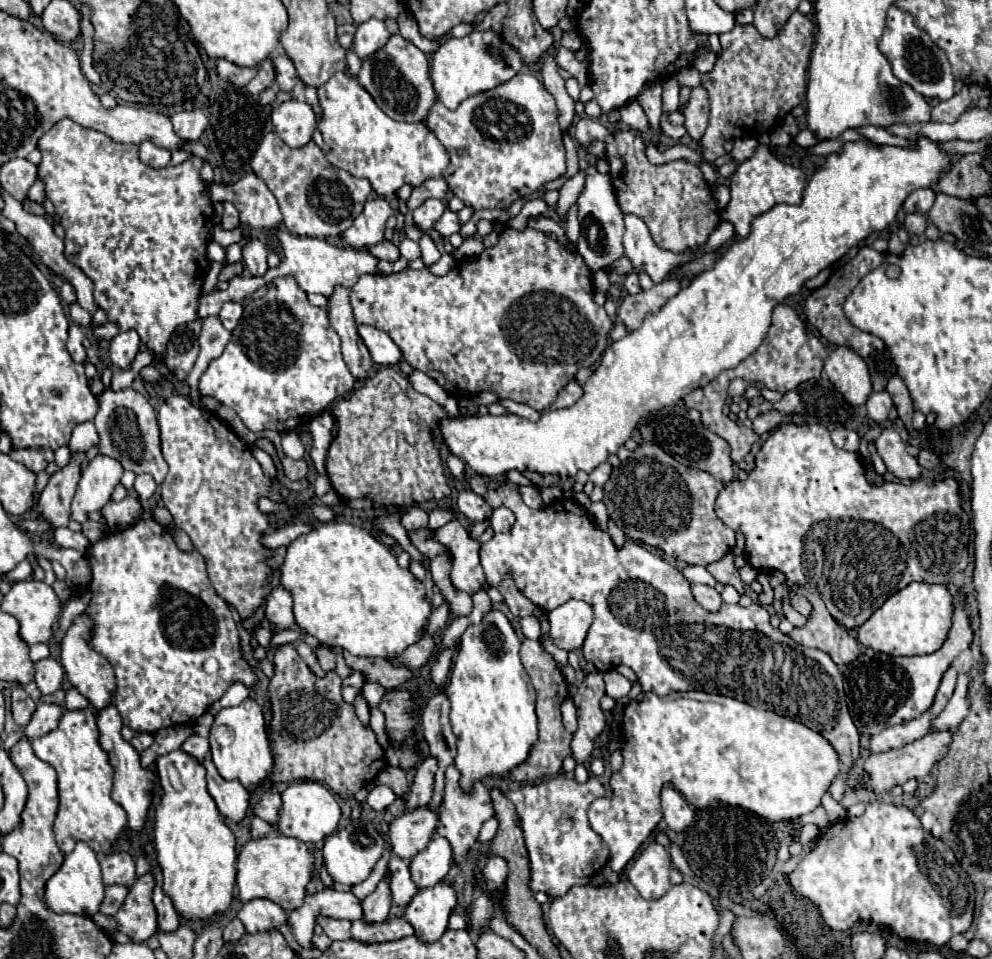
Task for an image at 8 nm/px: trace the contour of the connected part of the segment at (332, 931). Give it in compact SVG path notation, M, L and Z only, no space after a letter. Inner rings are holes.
M320 918L320 926L330 940L346 940L350 936L350 922L348 920L334 920L334 918Z

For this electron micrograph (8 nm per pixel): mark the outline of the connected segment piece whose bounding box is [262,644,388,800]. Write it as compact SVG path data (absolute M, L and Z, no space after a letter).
M284 644L274 652L274 676L268 684L268 704L272 708L272 720L270 720L270 748L274 756L274 764L270 774L262 780L262 784L278 782L298 782L298 780L318 780L320 784L328 786L332 792L336 792L340 798L352 800L354 794L366 786L366 782L372 782L380 770L384 770L386 758L384 748L380 746L374 730L370 726L364 726L358 716L354 704L348 704L342 700L342 678L336 674L336 678L318 678L298 656L292 644Z

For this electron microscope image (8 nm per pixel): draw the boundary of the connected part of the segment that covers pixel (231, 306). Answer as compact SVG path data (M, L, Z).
M226 302L218 314L218 318L226 330L234 330L240 316L242 316L242 304L240 302Z

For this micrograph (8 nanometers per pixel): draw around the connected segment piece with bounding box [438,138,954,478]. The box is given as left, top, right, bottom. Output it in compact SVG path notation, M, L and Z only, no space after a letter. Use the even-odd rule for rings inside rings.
M930 138L914 140L912 148L874 144L872 140L846 142L840 152L828 154L824 164L816 168L804 190L802 204L776 204L772 210L756 216L750 236L726 246L712 270L690 280L690 284L668 300L660 312L646 316L638 330L614 342L602 354L594 374L582 386L582 398L574 406L566 410L546 410L538 422L514 414L444 418L438 424L444 444L476 474L490 478L502 476L508 470L532 470L540 474L558 474L562 478L568 474L574 476L578 470L592 472L592 468L606 462L608 454L616 454L616 450L632 436L632 430L642 416L664 406L674 406L694 388L712 382L722 370L736 368L742 360L752 356L766 338L776 304L786 296L800 292L808 278L814 278L820 270L832 266L870 234L884 232L894 222L906 196L918 188L930 188L936 184L952 160L954 154L940 148L940 144Z

